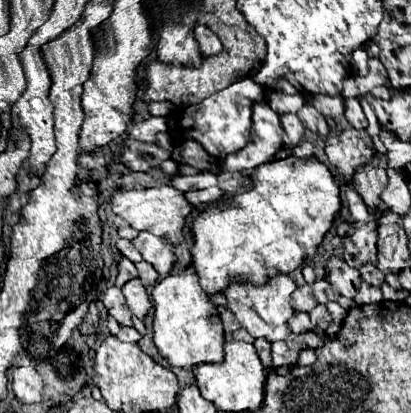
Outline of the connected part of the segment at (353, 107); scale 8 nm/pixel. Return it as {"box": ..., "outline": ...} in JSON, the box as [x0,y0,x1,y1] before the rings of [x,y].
{"box":[344,98,368,130],"outline":[[[346,98],[344,100],[344,108],[346,108],[346,120],[352,128],[360,130],[360,128],[366,128],[368,122],[366,122],[366,116],[362,112],[362,106],[358,102],[358,98]]]}

